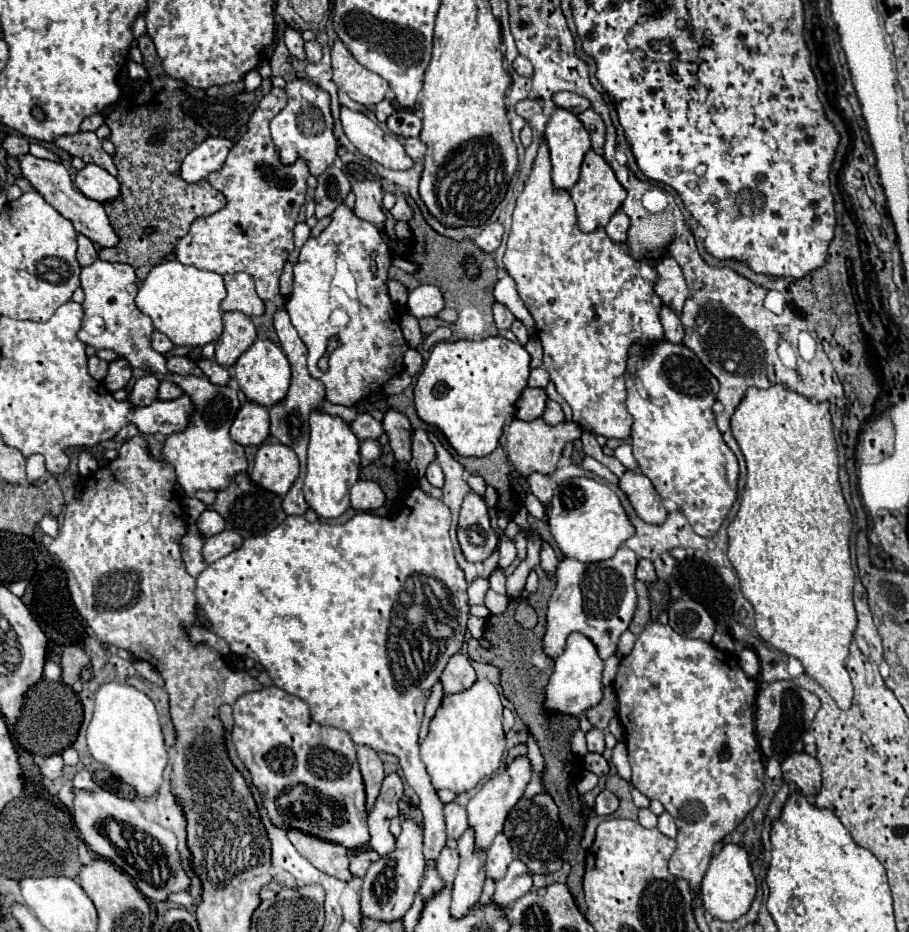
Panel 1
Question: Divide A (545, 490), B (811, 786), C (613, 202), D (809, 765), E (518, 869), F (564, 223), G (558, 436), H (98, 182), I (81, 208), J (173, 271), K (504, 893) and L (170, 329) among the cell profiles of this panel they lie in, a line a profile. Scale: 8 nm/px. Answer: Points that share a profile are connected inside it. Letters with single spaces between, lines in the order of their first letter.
A
B D
C
E K
F
G
H
I
J L

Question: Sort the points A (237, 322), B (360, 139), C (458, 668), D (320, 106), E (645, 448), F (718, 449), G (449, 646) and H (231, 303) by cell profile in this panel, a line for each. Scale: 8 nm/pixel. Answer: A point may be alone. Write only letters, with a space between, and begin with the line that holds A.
A
B
C
D
E F
G
H

